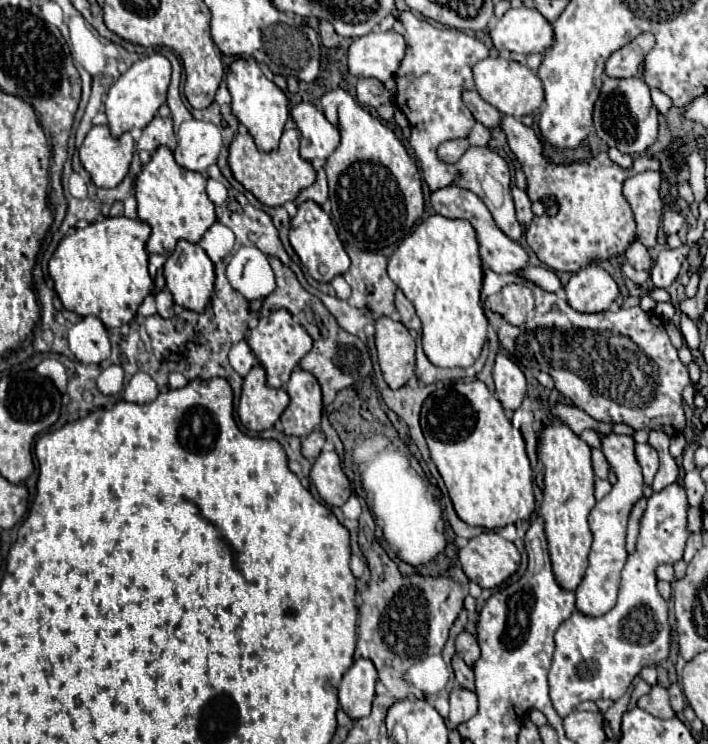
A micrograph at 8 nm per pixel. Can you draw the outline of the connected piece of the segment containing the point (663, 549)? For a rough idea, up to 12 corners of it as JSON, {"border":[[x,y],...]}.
{"border":[[685,486],[647,502],[617,604],[555,632],[549,696],[621,698],[669,658],[657,568],[683,558]]}

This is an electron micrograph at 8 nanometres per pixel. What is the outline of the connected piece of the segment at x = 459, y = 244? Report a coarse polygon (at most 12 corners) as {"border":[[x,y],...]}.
{"border":[[433,214],[389,278],[413,302],[423,350],[471,366],[489,320],[467,220]]}

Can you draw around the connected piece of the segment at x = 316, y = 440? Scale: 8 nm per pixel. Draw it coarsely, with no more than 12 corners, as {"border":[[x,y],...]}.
{"border":[[315,428],[301,440],[301,452],[309,462],[323,450],[325,434]]}

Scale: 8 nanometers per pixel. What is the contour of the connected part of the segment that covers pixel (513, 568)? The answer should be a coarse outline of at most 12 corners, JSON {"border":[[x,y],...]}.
{"border":[[483,532],[459,550],[465,576],[497,588],[517,572],[513,542]]}

